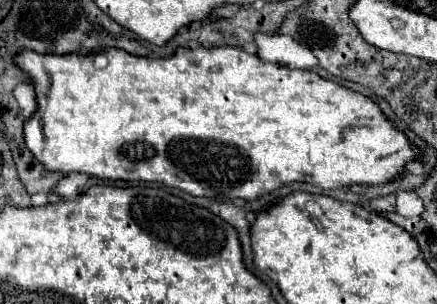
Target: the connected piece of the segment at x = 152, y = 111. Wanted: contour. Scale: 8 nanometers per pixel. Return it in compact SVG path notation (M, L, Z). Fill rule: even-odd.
M196 47L196 49L178 49L168 59L148 59L148 57L134 57L122 49L104 49L104 55L108 59L108 65L104 69L94 67L94 55L40 55L32 51L24 51L16 57L16 63L32 75L38 105L40 109L24 123L24 137L26 147L32 149L34 157L50 171L60 173L86 173L100 179L120 179L120 181L156 181L164 183L166 187L174 187L180 191L186 191L190 195L202 195L210 199L244 199L244 201L256 201L262 195L268 195L282 185L304 181L312 183L320 189L342 189L352 185L380 185L394 181L404 173L404 167L410 161L416 161L420 157L420 149L416 149L408 137L398 131L380 111L378 103L372 99L346 89L334 81L322 79L316 71L300 71L300 69L288 69L284 65L266 63L258 55L244 51L242 47Z

